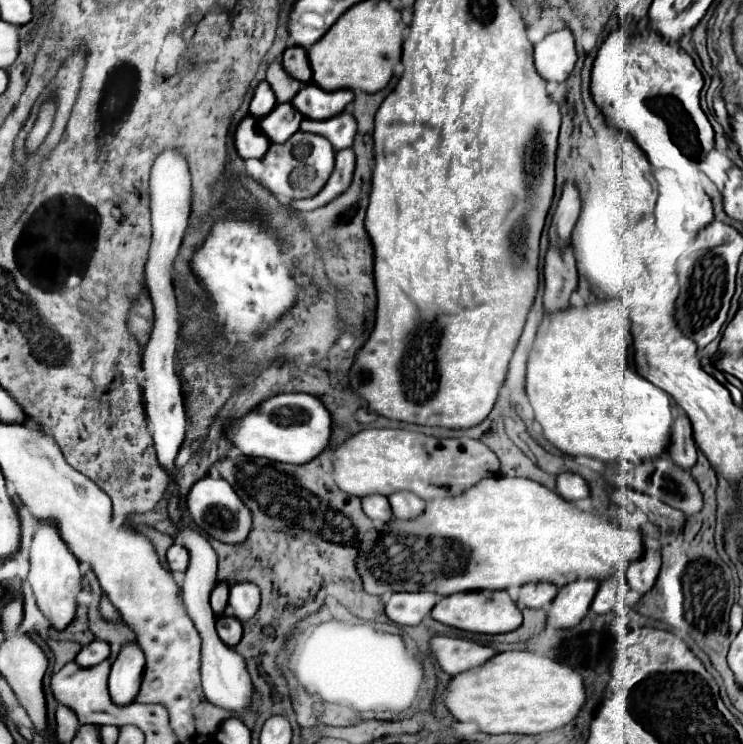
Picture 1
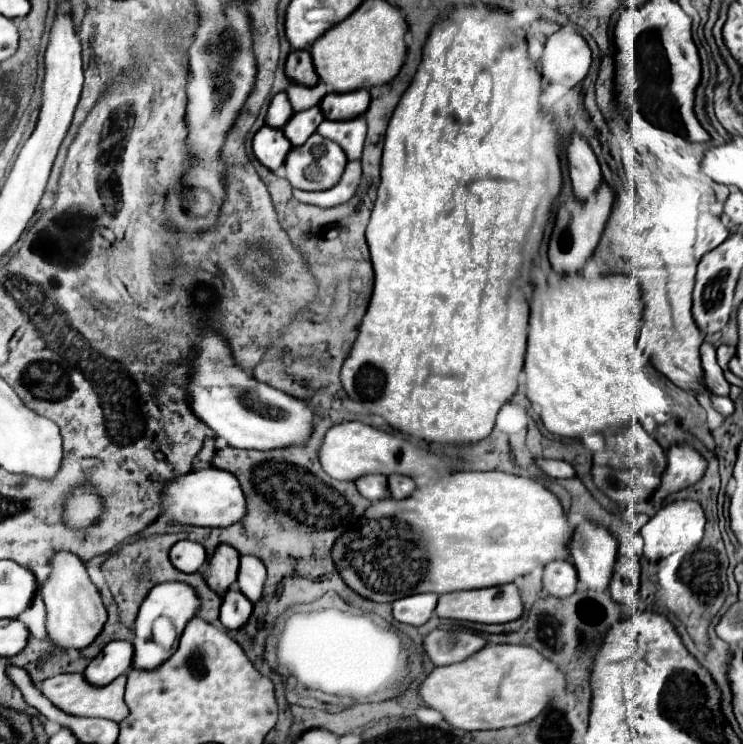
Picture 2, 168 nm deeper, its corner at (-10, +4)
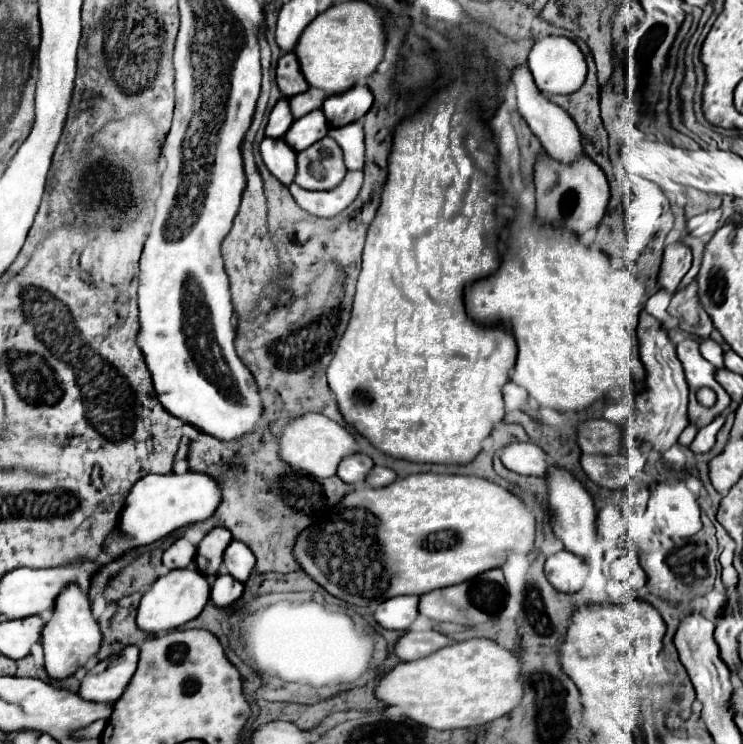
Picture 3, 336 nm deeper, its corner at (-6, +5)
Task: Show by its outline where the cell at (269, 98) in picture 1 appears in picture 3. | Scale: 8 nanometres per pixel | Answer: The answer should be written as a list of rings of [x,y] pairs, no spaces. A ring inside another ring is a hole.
[[[279,98],[279,102],[275,104],[275,108],[269,114],[265,134],[271,136],[271,138],[281,138],[289,130],[291,122],[293,122],[293,114],[291,114],[291,108],[289,108],[289,100]]]

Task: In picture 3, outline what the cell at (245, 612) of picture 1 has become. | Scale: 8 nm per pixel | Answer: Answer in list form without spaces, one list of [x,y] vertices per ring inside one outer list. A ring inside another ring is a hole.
[[[233,540],[231,546],[225,550],[223,570],[227,574],[231,574],[235,580],[239,580],[239,582],[245,584],[249,580],[253,568],[255,568],[255,556],[253,556],[253,552],[243,542]]]

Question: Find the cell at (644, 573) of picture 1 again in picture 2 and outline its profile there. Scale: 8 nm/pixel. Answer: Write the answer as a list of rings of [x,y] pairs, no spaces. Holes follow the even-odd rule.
[[[671,501],[641,529],[645,557],[659,561],[675,551],[675,543],[699,543],[703,539],[705,515],[695,501]]]

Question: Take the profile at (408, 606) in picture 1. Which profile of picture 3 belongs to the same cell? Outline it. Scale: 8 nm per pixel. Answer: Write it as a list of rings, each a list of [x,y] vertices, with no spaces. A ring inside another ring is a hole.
[[[399,596],[375,610],[375,620],[389,630],[409,630],[419,616],[419,596]]]

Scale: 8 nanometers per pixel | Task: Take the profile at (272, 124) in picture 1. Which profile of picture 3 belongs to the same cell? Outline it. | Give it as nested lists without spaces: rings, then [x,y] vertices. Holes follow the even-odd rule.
[[[313,110],[311,114],[305,114],[303,118],[299,118],[291,124],[291,128],[285,134],[285,142],[295,152],[299,152],[299,150],[311,146],[313,142],[317,142],[319,138],[323,138],[327,134],[327,130],[329,130],[329,126],[327,126],[323,112]]]

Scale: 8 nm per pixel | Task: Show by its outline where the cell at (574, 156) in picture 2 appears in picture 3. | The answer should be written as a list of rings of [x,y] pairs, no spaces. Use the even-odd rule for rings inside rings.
[[[519,66],[515,72],[513,72],[513,82],[515,82],[515,88],[517,88],[517,106],[519,106],[519,112],[521,116],[525,118],[525,122],[529,124],[529,128],[533,130],[533,134],[541,140],[545,152],[563,162],[563,164],[573,164],[577,162],[581,156],[583,156],[583,142],[581,142],[581,132],[577,128],[577,124],[573,122],[573,118],[557,104],[549,102],[541,92],[539,88],[535,86],[531,74],[527,68]]]

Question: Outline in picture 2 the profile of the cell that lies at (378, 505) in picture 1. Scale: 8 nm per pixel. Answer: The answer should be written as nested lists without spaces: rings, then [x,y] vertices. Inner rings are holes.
[[[363,475],[363,479],[355,479],[355,487],[369,501],[377,501],[377,499],[389,497],[387,477],[385,475]]]

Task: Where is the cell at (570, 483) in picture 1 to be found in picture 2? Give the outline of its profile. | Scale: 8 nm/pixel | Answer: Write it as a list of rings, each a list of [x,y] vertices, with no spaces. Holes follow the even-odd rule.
[[[537,457],[535,459],[535,465],[549,477],[553,479],[569,479],[569,477],[575,477],[575,471],[569,463],[565,461],[557,461],[557,459],[543,459],[543,457]]]

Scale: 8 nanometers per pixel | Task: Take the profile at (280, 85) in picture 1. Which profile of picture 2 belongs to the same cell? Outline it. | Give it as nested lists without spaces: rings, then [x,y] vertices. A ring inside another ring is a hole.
[[[291,83],[289,89],[287,89],[287,95],[289,95],[289,101],[295,109],[295,113],[299,111],[305,111],[305,109],[311,109],[315,105],[319,105],[319,99],[323,99],[323,95],[327,95],[329,89],[327,85],[315,85],[315,87],[303,87],[303,85],[297,85],[297,83]]]

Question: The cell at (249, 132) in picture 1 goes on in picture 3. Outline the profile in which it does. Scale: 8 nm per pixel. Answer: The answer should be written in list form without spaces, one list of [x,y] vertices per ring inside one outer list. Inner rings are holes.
[[[263,138],[259,144],[259,152],[269,172],[279,182],[289,186],[295,176],[295,150],[287,146],[283,138]]]

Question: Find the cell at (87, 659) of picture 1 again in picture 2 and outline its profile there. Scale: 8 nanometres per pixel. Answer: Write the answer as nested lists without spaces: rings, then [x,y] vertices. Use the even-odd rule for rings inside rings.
[[[111,641],[85,669],[85,679],[93,687],[105,687],[115,681],[119,675],[131,669],[131,655],[135,647],[129,641]]]

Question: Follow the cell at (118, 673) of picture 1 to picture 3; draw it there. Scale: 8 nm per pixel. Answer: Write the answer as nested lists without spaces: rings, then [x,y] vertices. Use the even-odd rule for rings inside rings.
[[[187,568],[187,570],[171,570],[169,574],[161,576],[141,598],[139,610],[137,610],[137,626],[139,630],[143,630],[145,634],[167,634],[183,624],[187,624],[189,620],[197,618],[201,614],[201,610],[205,608],[209,600],[209,582],[203,574],[199,574],[199,570],[195,568]]]

